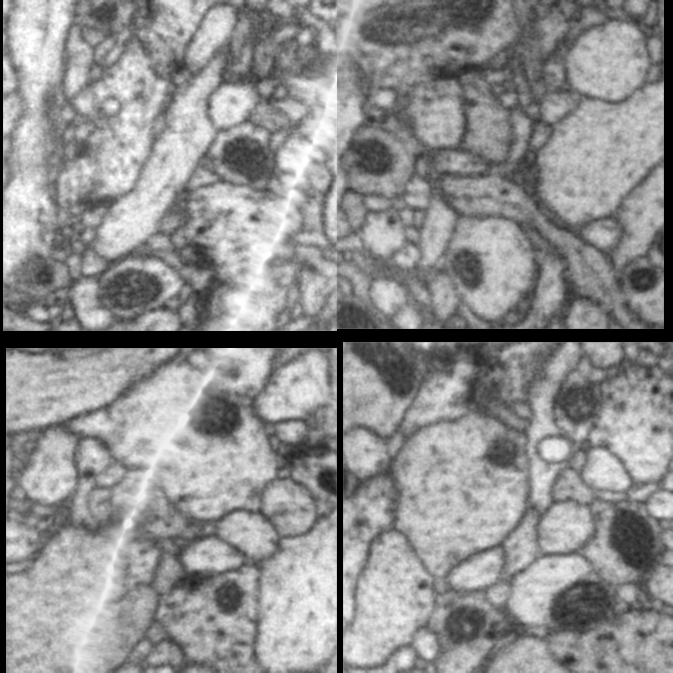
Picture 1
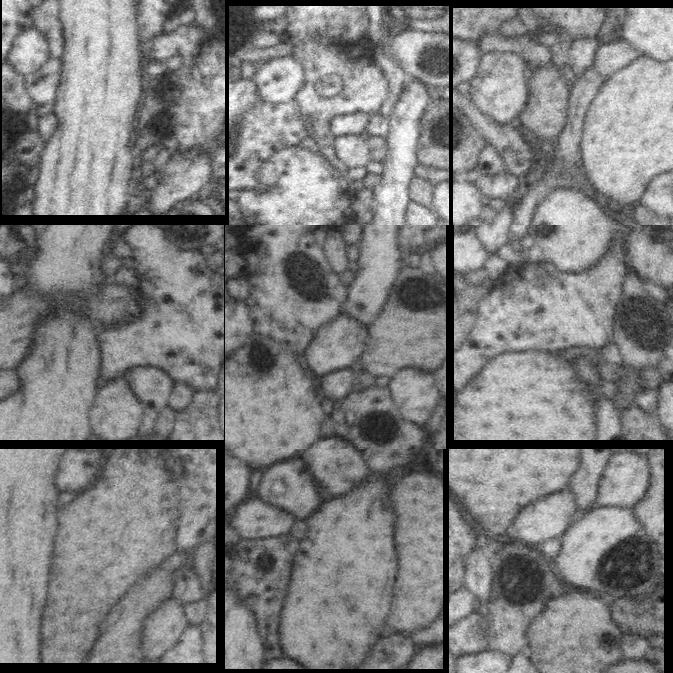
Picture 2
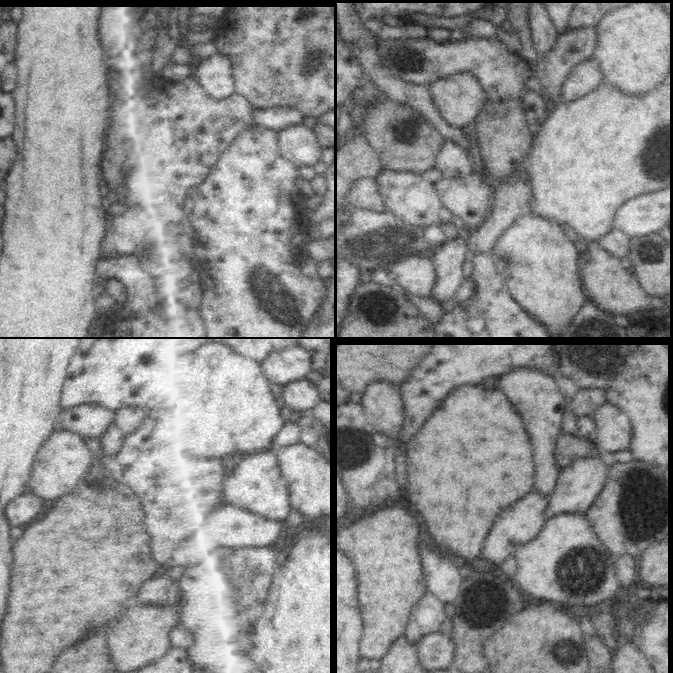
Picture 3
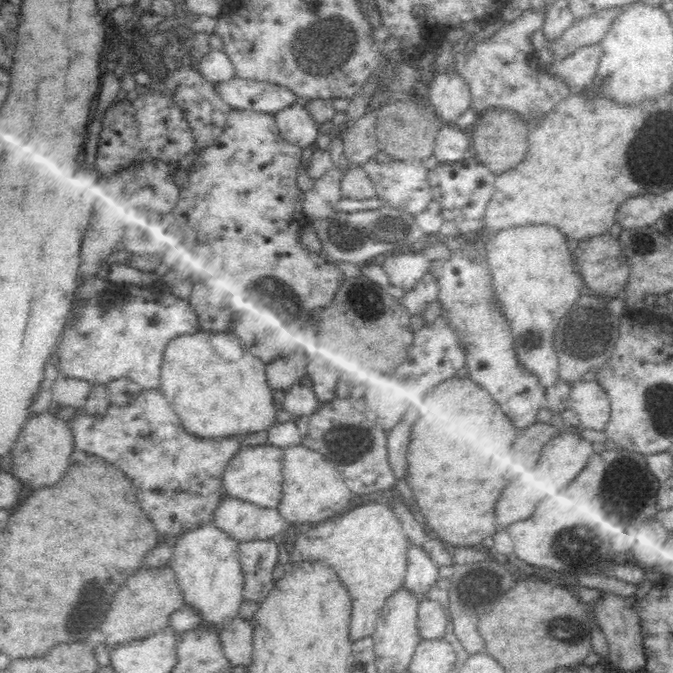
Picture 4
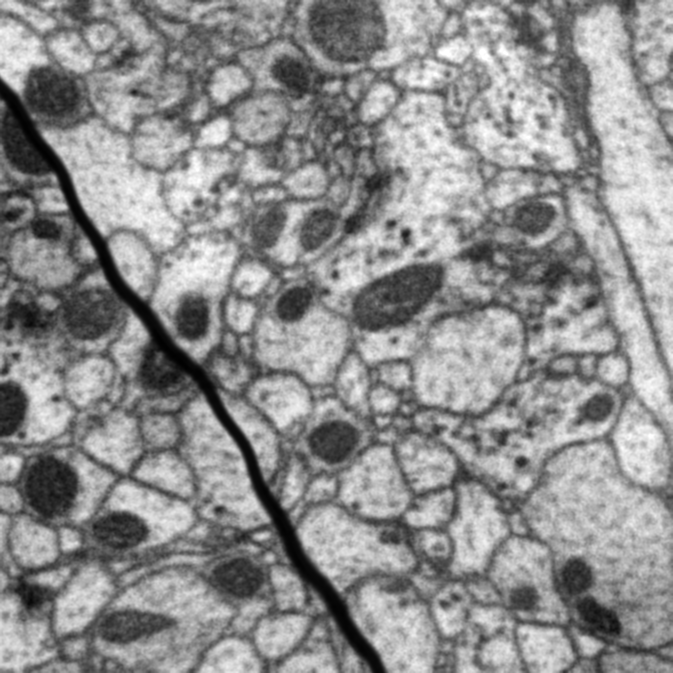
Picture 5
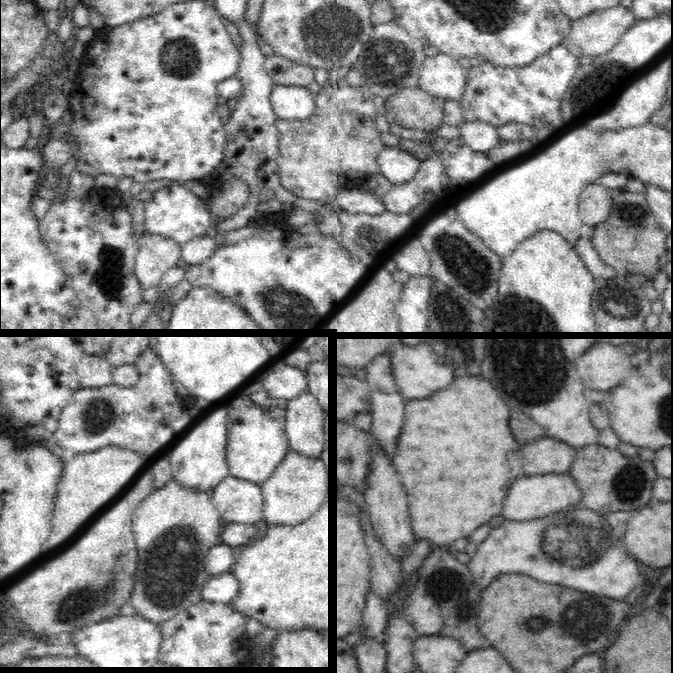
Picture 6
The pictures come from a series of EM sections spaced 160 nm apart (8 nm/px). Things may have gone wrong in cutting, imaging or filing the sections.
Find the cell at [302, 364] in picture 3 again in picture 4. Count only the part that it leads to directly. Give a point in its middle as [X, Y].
[281, 375]

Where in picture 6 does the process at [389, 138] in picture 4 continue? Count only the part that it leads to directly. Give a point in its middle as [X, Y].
[414, 108]

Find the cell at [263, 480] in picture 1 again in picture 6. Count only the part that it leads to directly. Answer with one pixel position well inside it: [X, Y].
[215, 355]

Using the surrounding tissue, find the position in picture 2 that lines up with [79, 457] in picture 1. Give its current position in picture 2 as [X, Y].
[145, 382]

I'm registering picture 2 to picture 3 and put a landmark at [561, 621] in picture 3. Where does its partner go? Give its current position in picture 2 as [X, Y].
[597, 606]

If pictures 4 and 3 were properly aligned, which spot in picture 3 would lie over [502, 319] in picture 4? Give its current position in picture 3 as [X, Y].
[513, 325]

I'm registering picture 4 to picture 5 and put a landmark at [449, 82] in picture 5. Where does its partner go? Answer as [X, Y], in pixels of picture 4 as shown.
[213, 95]

